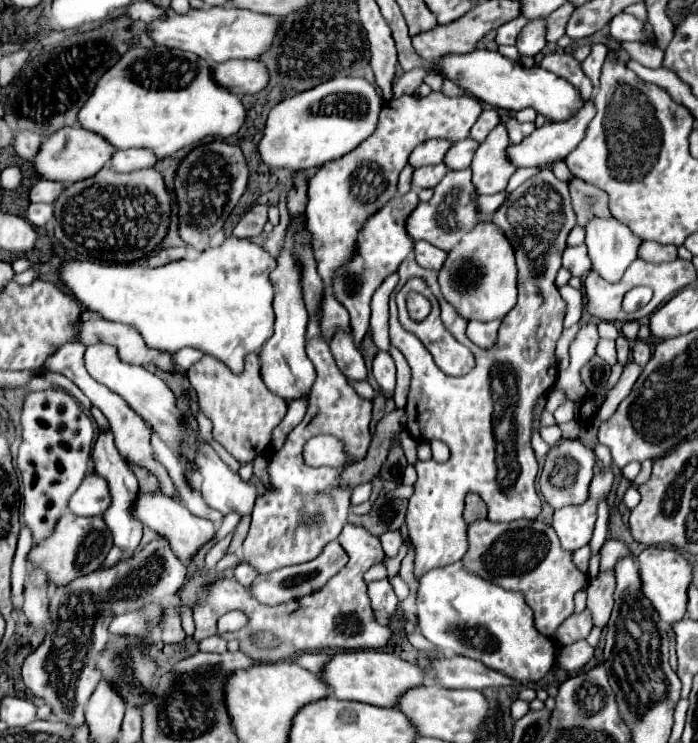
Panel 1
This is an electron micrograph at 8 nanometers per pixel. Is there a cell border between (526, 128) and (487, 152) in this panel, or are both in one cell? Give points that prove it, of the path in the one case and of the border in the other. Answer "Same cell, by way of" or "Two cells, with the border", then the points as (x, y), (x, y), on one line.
Two cells, with the border (500, 121), (504, 122), (505, 126), (507, 127), (511, 144)

